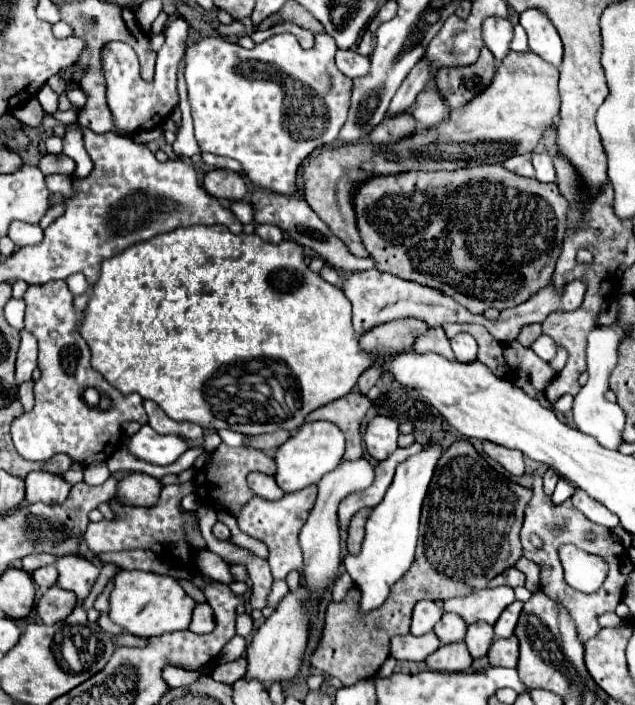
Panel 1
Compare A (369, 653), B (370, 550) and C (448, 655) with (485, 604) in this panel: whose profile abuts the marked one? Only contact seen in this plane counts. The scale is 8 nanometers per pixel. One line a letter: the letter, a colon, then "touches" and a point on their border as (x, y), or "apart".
A: touches (464, 595)
B: apart
C: apart

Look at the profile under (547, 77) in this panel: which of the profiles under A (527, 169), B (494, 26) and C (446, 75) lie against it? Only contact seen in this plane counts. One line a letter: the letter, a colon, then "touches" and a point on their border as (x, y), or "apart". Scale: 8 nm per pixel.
A: touches (516, 154)
B: touches (504, 57)
C: touches (478, 93)

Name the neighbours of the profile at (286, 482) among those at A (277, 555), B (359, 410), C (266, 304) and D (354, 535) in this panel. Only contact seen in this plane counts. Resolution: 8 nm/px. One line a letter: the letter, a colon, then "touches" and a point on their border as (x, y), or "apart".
A: touches (300, 489)
B: touches (337, 427)
C: touches (298, 427)
D: apart

